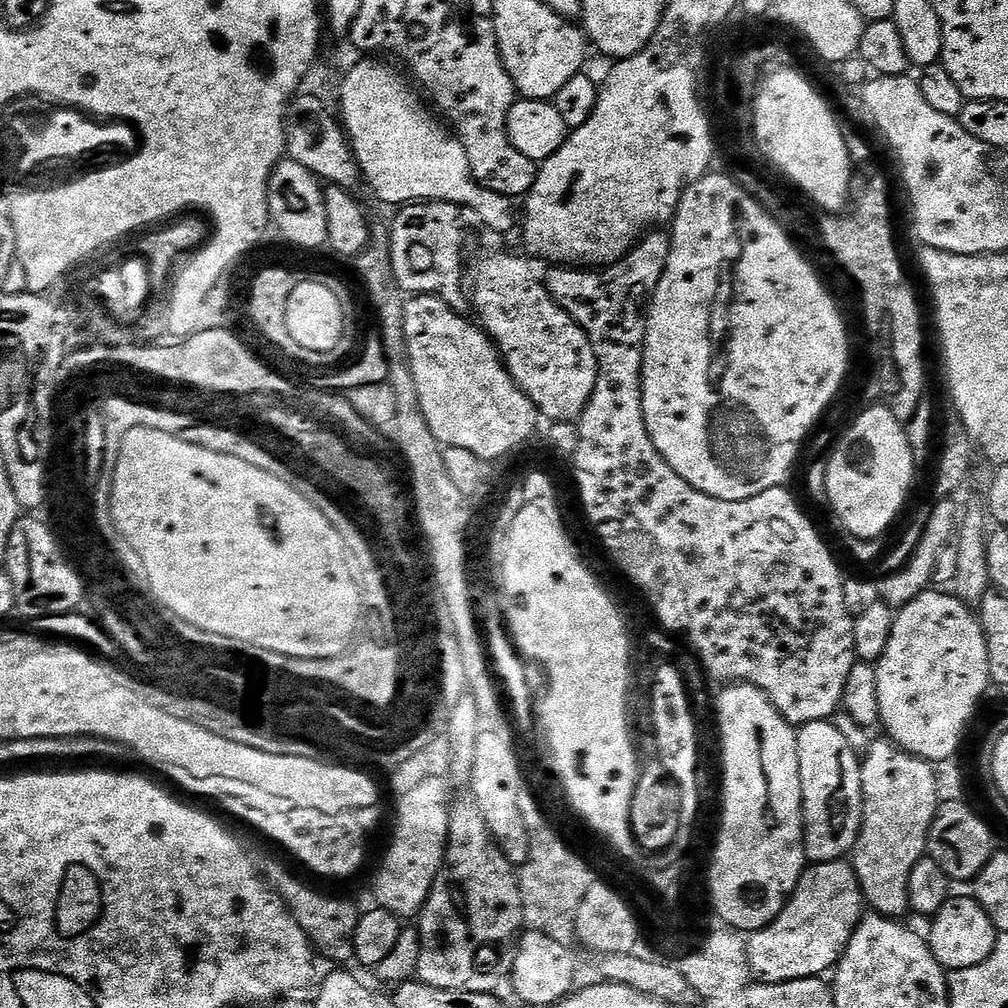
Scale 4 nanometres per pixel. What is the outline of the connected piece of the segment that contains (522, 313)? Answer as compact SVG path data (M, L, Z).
M488 252L476 265L470 268L470 304L476 307L478 323L493 342L500 352L500 357L504 360L504 365L508 367L508 373L514 378L514 382L524 391L526 398L530 398L530 402L535 406L537 413L541 417L544 416L548 422L553 421L579 421L580 415L584 412L584 408L590 402L590 398L594 394L594 386L598 378L598 362L594 358L594 346L590 346L590 338L586 338L586 334L582 330L582 326L578 326L578 322L574 322L574 318L566 310L562 310L562 306L558 306L558 302L554 302L554 298L548 292L547 283L543 279L536 277L536 272L527 264L529 261L523 255L515 256L512 252Z

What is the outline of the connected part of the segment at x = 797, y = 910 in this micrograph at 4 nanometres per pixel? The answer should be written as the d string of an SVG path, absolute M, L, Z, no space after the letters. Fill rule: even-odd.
M831 860L825 864L805 867L798 886L784 903L784 909L765 928L760 928L747 937L749 973L761 984L794 982L798 978L823 977L831 973L839 964L840 955L846 950L865 912L864 896L860 893L860 883L851 863Z

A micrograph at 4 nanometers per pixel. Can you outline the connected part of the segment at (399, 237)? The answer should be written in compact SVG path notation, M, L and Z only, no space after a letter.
M426 200L405 204L399 209L396 221L390 227L392 246L392 273L405 294L436 296L450 307L460 310L466 304L466 264L464 268L464 220L461 209L454 204Z

